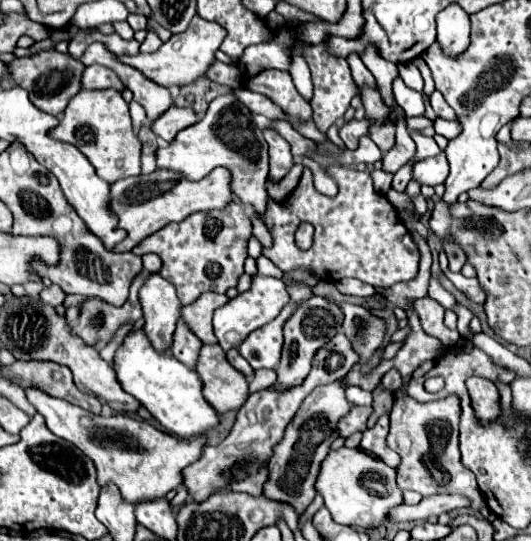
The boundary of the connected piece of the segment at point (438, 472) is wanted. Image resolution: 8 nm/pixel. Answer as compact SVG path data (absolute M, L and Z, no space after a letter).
M455 393L431 403L419 403L415 399L397 399L391 411L389 431L389 447L401 455L401 465L397 467L397 485L401 489L417 491L423 497L437 493L465 495L471 499L473 511L479 511L479 507L485 503L485 497L479 491L473 473L461 463L457 441L459 417L461 403Z

